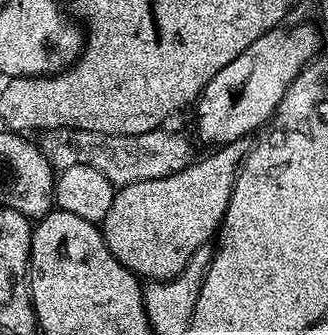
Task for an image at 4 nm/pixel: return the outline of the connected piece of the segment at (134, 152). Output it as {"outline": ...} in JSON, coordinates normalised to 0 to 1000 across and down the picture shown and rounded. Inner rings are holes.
{"outline":[[[177,382],[119,403],[116,433],[162,510],[226,501],[226,490],[262,490],[262,501],[299,501],[345,555],[393,555],[433,537],[503,531],[564,507],[588,481],[585,436],[549,400],[515,382],[460,388],[430,400],[314,400],[271,388]]]}

